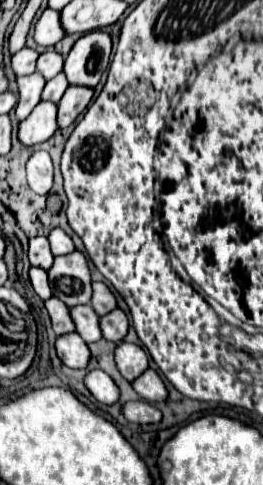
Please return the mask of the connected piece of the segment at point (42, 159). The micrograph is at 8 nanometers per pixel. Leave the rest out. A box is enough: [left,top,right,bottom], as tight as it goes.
[26,149,52,195]

